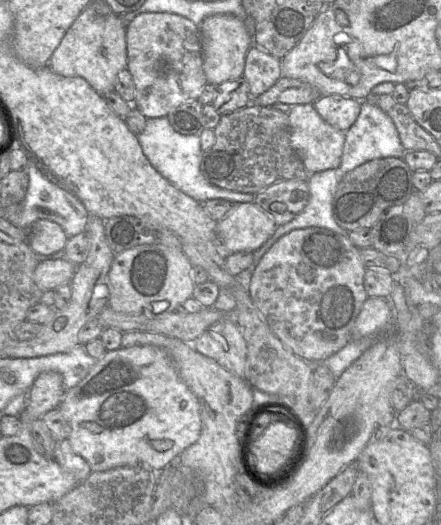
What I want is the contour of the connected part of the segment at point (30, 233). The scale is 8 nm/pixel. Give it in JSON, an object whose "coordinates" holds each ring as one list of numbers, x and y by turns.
{"coordinates":[[47,219,35,221,27,230,27,242,36,255,51,255,65,248,68,236,62,227]]}

